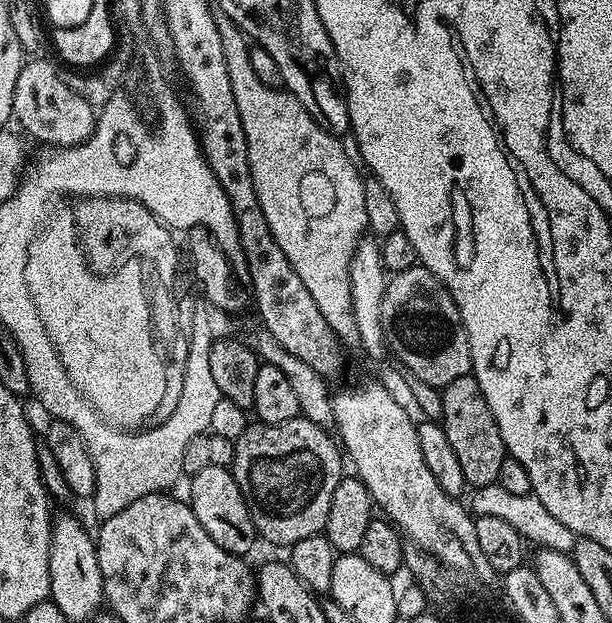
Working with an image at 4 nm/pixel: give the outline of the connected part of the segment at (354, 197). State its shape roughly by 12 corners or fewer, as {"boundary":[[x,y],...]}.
{"boundary":[[223,24],[253,188],[344,344],[364,175]]}

